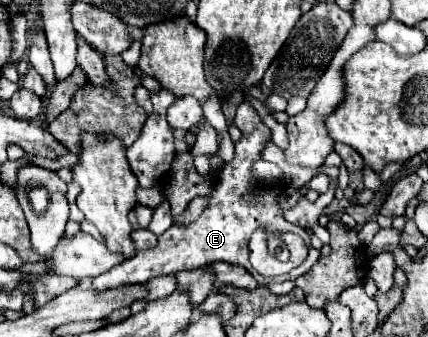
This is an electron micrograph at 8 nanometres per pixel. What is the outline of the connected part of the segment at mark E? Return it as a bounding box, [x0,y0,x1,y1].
[92,102,320,290]

